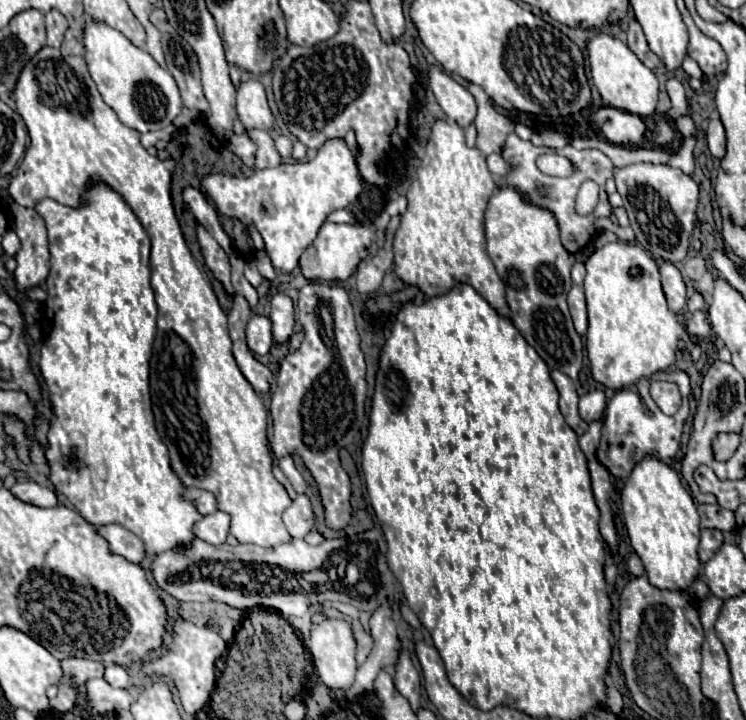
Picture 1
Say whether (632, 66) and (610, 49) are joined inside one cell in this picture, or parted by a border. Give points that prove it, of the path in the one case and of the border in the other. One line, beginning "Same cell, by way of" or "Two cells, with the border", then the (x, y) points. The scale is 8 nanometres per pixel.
Same cell, by way of (623, 54)

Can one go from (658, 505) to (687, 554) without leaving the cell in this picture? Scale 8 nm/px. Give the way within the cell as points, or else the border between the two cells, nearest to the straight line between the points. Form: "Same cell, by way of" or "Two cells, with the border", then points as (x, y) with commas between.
Same cell, by way of (668, 516), (678, 532), (683, 554)

